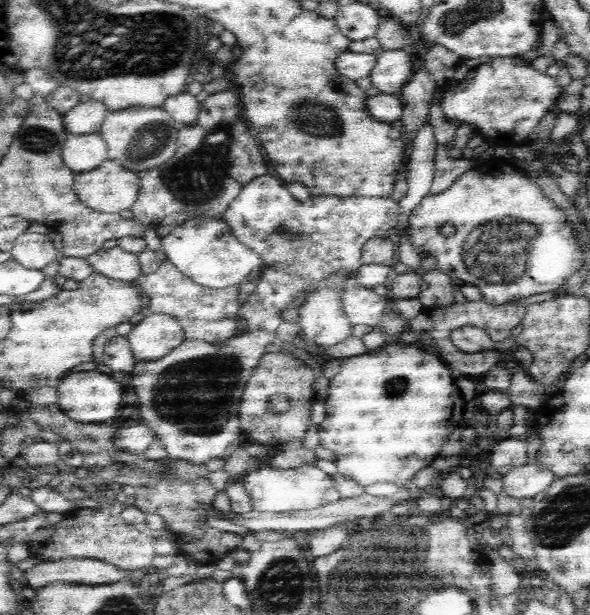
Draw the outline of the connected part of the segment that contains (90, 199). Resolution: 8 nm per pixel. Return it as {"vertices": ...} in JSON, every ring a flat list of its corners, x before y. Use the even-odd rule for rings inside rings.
{"vertices":[[105,161,100,167,91,171,76,174,74,188,81,202,95,211,110,214,118,214,125,209,132,209,141,191,141,178,136,171,131,171,121,166,117,161]]}

